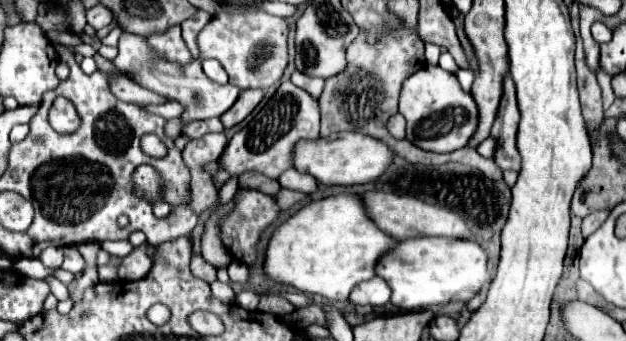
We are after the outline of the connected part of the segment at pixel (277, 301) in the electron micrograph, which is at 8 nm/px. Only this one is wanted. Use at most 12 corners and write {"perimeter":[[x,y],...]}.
{"perimeter":[[261,295],[258,310],[277,316],[295,306],[276,295]]}

